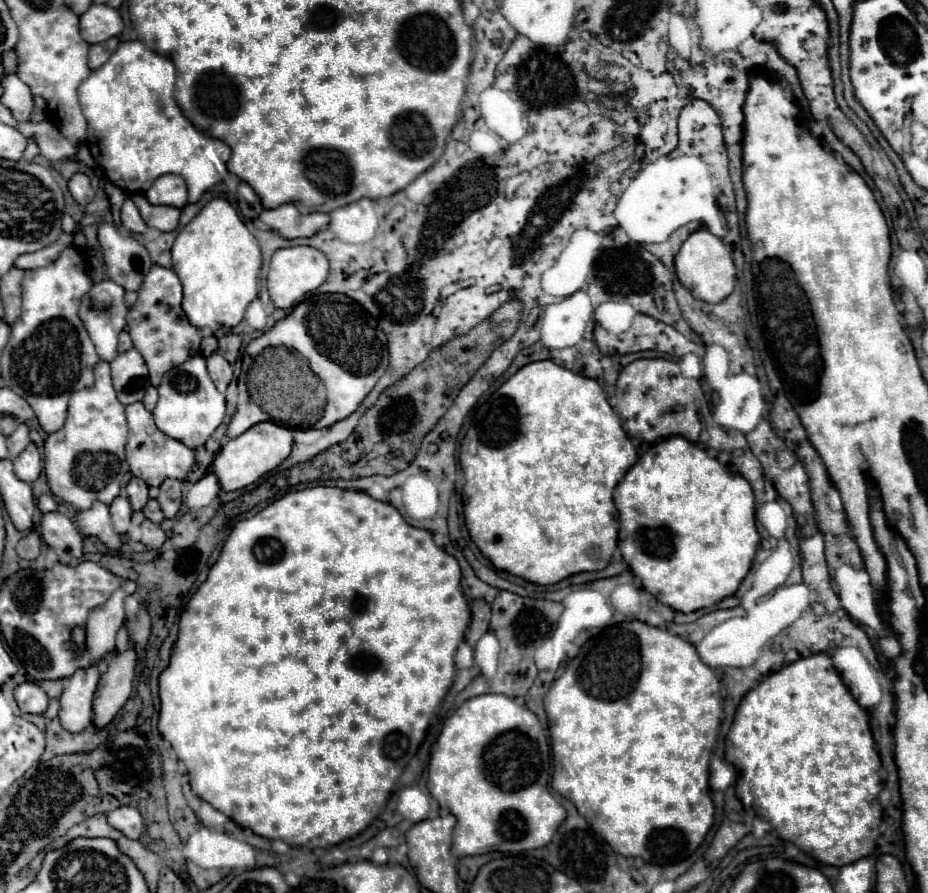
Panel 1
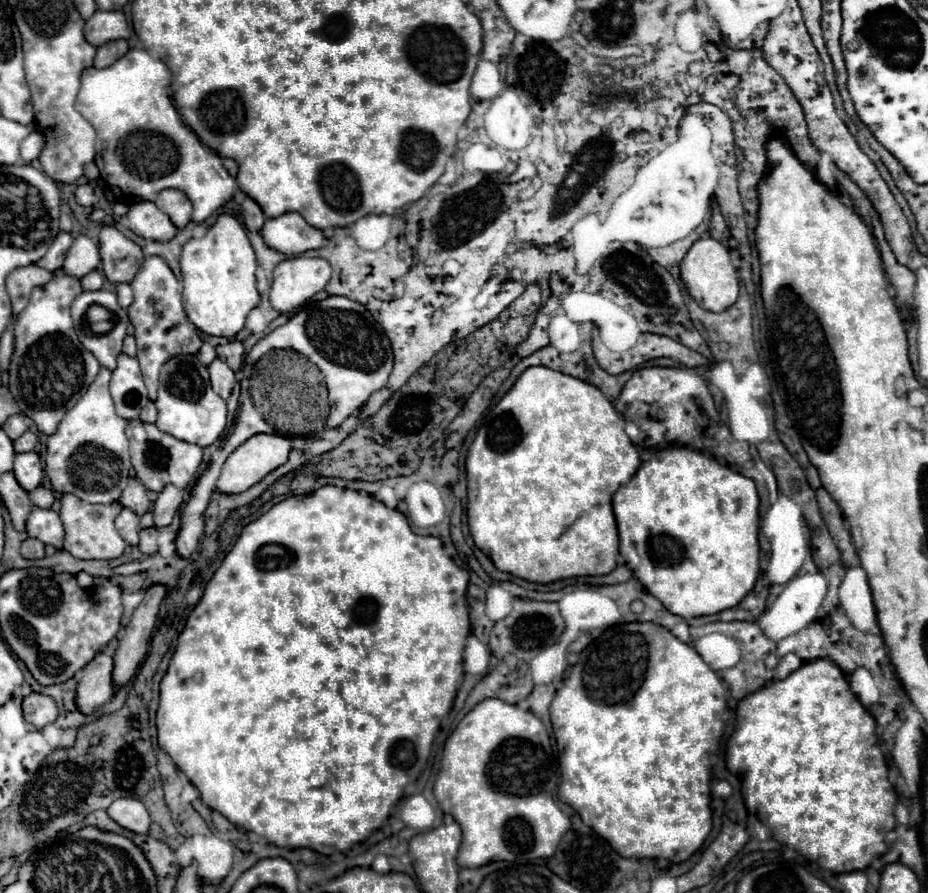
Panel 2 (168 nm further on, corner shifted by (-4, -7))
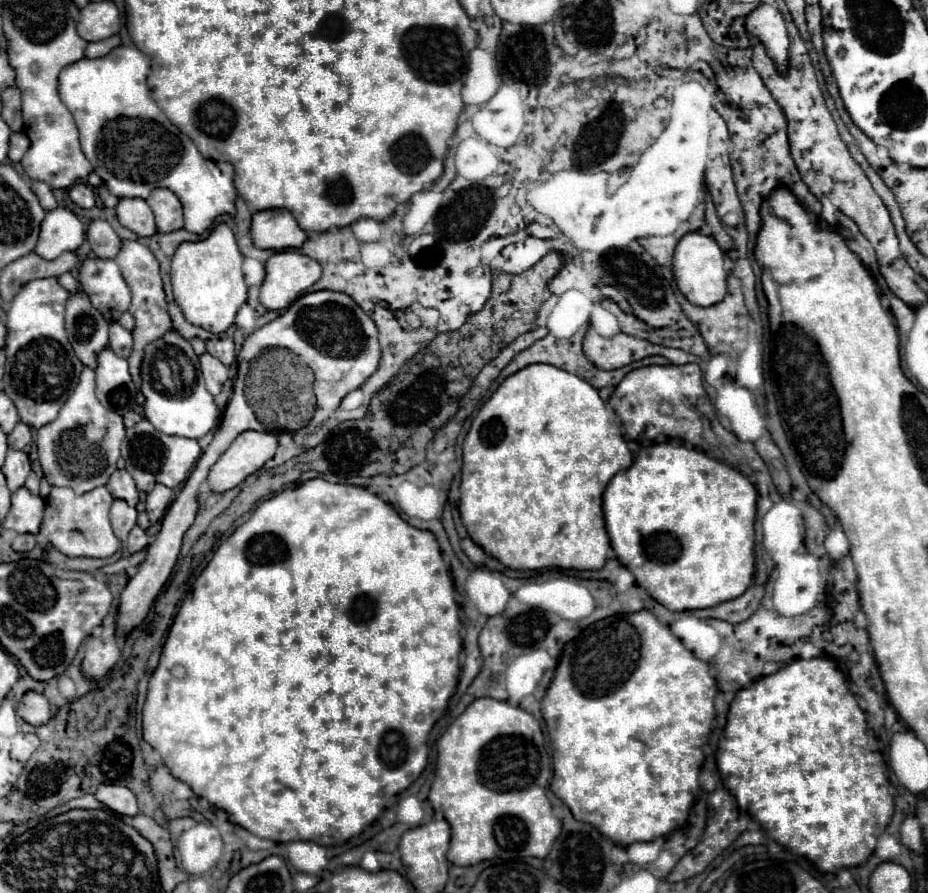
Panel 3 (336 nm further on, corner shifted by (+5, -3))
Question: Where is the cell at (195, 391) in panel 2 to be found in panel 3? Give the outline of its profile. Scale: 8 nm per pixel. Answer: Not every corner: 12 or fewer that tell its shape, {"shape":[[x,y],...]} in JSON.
{"shape":[[176,330],[144,348],[144,416],[202,438],[218,416],[200,362]]}

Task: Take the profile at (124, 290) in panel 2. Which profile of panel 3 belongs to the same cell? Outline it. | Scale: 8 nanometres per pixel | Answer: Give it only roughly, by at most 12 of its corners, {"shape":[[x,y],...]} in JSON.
{"shape":[[84,258],[78,290],[108,322],[128,310],[130,288],[114,260]]}

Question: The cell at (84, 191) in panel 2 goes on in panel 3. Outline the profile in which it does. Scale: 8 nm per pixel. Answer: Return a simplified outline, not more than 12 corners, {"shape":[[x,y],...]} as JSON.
{"shape":[[74,184],[68,190],[74,204],[94,208],[94,190],[88,184]]}

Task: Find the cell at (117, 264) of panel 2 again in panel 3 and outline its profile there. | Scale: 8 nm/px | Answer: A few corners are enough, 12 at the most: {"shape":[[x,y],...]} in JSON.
{"shape":[[92,220],[86,240],[98,258],[114,258],[122,240],[106,220]]}

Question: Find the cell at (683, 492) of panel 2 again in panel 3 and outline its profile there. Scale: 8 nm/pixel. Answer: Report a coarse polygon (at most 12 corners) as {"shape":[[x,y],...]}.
{"shape":[[650,444],[604,492],[616,558],[674,612],[752,584],[754,484]]}

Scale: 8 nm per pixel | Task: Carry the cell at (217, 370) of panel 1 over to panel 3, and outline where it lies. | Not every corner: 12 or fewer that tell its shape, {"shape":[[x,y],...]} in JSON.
{"shape":[[208,352],[200,356],[206,388],[220,394],[228,368]]}

